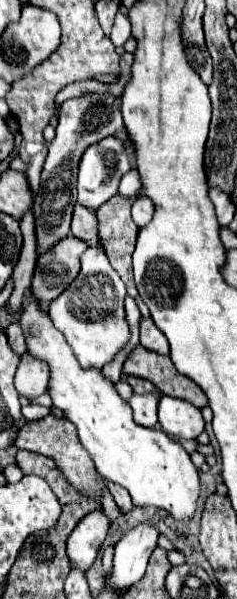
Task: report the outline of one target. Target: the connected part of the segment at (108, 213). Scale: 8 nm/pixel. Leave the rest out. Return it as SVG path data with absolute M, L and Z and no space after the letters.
M141 187L137 195L133 197L123 197L123 195L115 195L111 197L111 201L107 201L105 205L101 205L97 211L95 211L95 217L97 217L97 229L99 229L99 243L105 251L105 255L109 257L109 263L111 267L119 273L119 277L123 279L123 283L127 285L127 293L137 301L139 309L141 309L141 315L147 317L149 315L149 309L147 305L143 303L143 299L139 297L137 289L135 289L135 283L133 283L133 267L131 267L131 253L135 249L135 239L137 239L137 233L139 233L139 227L133 223L131 219L131 205L141 199L145 195L145 189Z

